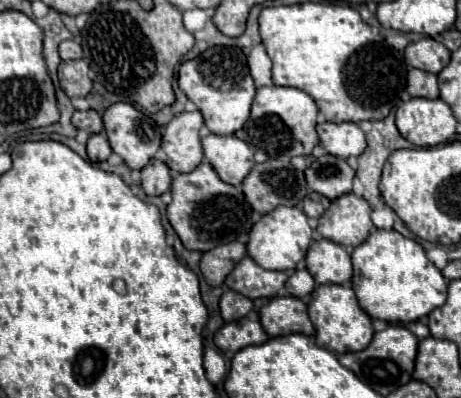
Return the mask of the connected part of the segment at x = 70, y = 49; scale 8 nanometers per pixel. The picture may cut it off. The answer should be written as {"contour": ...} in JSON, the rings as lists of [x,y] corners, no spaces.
{"contour":[[[62,41],[58,45],[58,53],[64,61],[70,61],[70,59],[82,59],[82,47],[76,43],[76,41]]]}

